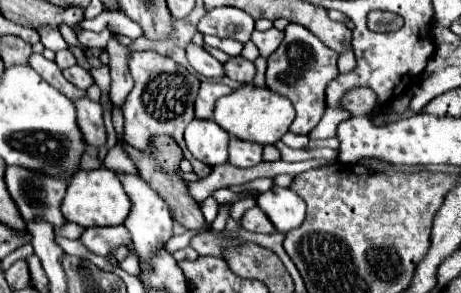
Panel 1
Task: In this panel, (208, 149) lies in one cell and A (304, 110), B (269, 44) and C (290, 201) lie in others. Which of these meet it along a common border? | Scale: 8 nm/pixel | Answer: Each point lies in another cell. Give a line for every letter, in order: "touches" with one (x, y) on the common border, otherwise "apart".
A: apart
B: apart
C: apart

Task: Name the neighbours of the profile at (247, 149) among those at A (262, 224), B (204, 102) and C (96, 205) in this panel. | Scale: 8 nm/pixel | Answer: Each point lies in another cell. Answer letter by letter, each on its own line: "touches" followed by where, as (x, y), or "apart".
A: apart
B: apart
C: apart

